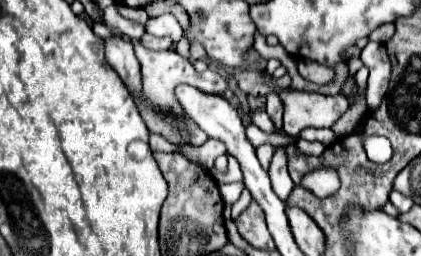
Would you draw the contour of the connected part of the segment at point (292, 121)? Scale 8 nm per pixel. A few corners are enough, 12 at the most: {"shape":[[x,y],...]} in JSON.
{"shape":[[283,88],[283,130],[331,128],[349,108],[343,94]]}

